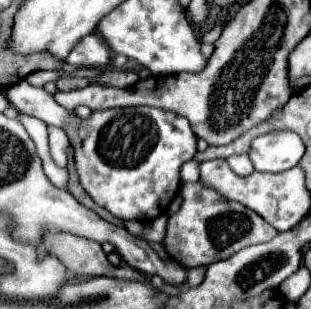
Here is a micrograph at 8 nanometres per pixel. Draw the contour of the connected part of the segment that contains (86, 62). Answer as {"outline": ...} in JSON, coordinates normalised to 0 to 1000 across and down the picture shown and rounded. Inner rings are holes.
{"outline":[[[299,104],[235,155],[209,201],[273,220],[331,220],[357,207],[357,162],[338,129],[312,104]]]}

